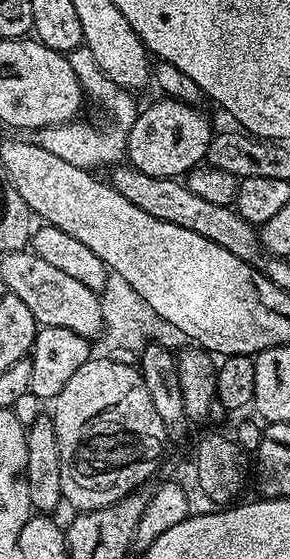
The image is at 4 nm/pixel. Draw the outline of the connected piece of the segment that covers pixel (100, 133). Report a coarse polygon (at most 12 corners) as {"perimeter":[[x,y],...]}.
{"perimeter":[[68,53],[81,89],[106,124],[42,128],[43,150],[90,170],[126,159],[139,104],[99,70],[95,54]]}

